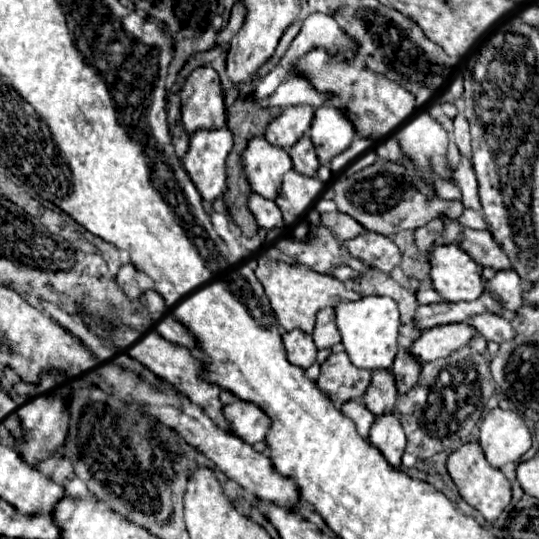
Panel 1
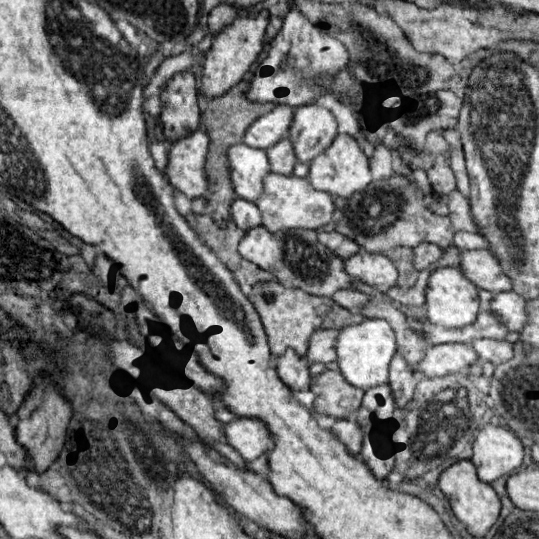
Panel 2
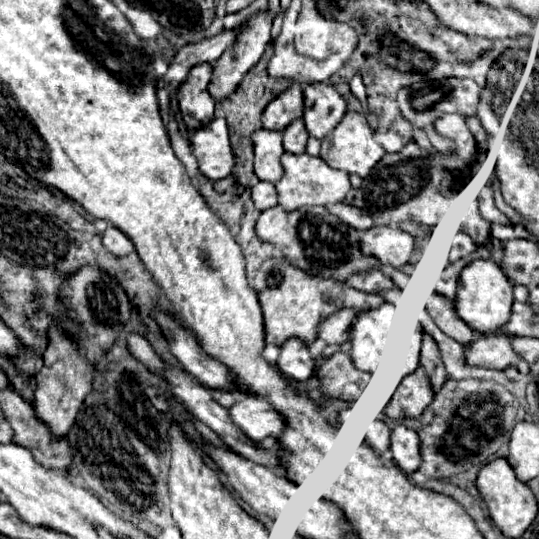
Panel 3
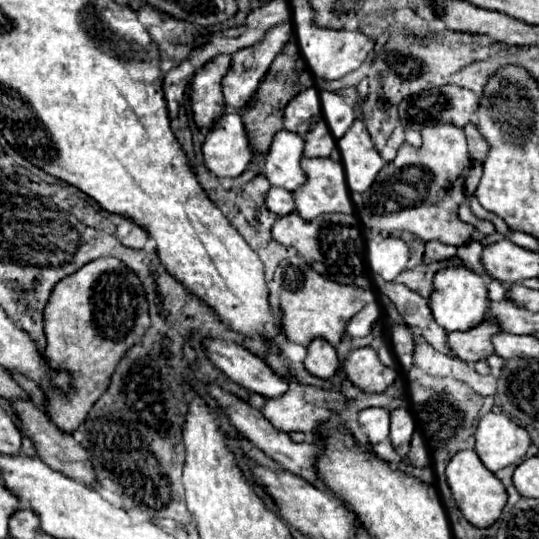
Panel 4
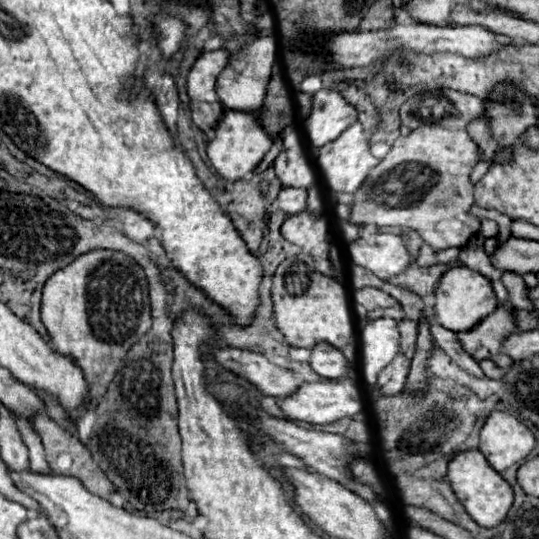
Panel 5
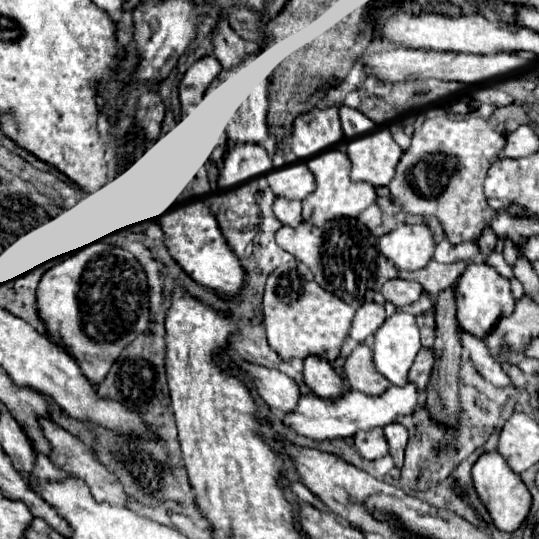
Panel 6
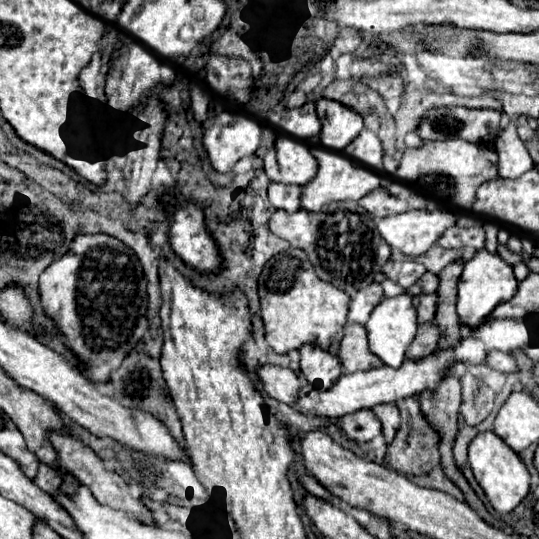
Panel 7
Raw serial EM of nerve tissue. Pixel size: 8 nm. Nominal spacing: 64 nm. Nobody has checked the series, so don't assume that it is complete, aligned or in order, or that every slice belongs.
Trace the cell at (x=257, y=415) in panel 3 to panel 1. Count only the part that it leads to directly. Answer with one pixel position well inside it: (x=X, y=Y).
(x=248, y=420)

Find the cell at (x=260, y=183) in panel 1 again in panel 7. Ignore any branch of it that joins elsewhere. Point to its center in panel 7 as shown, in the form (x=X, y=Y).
(x=290, y=160)

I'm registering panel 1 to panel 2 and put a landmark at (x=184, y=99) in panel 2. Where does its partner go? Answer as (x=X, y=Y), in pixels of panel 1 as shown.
(x=207, y=93)

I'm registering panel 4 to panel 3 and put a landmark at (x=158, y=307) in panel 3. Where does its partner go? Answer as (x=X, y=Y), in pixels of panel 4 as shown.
(x=178, y=307)

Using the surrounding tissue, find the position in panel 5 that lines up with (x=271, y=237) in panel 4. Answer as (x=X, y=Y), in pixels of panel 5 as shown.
(x=278, y=238)

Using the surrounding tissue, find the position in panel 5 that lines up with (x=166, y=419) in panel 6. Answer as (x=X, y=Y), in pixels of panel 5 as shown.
(x=169, y=419)

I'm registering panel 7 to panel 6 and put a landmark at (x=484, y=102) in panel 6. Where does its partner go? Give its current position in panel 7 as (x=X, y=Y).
(x=468, y=118)

